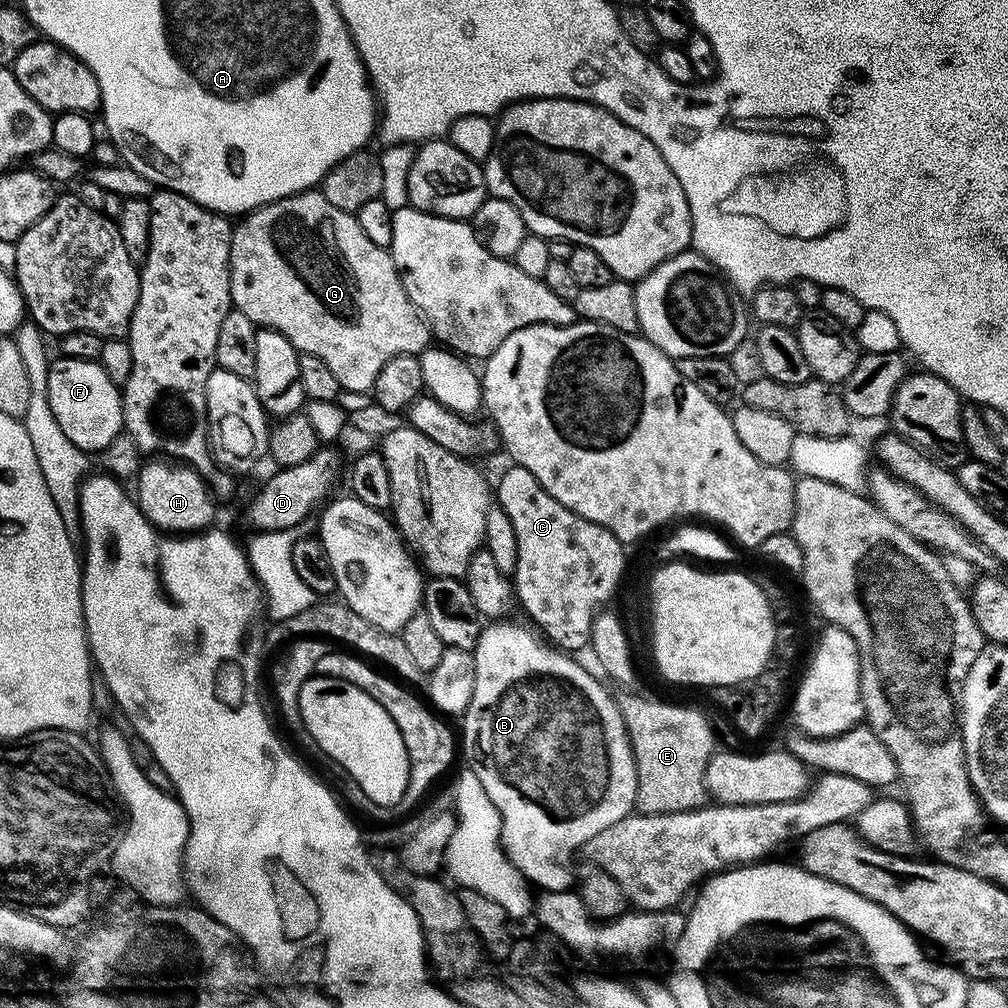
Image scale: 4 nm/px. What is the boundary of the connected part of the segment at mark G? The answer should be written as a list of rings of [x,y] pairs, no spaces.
[[[318,190],[295,192],[281,200],[275,200],[269,204],[261,204],[253,208],[243,217],[241,224],[237,223],[232,230],[232,249],[230,250],[230,286],[232,287],[232,302],[235,311],[246,314],[250,322],[254,322],[260,328],[273,328],[275,332],[281,332],[296,347],[297,352],[314,354],[314,358],[322,358],[326,367],[338,378],[341,389],[346,392],[371,393],[376,386],[378,374],[382,374],[382,366],[390,362],[395,356],[416,356],[429,347],[430,329],[419,310],[410,302],[406,290],[400,281],[398,270],[394,266],[394,258],[391,251],[382,246],[374,246],[366,234],[362,234],[362,226],[358,226],[355,215],[346,210],[338,210],[338,206],[326,202],[326,198]]]

